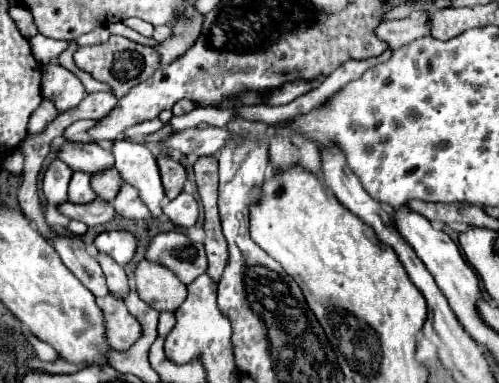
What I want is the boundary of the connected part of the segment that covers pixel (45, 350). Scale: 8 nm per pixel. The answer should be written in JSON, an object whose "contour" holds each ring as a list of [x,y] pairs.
{"contour":[[[26,333],[28,335],[28,341],[30,341],[30,345],[34,347],[34,351],[36,351],[36,355],[38,355],[38,359],[42,359],[42,361],[46,361],[46,363],[52,363],[54,359],[56,359],[56,351],[48,345],[48,343],[42,343],[42,341],[38,341],[32,333]]]}

